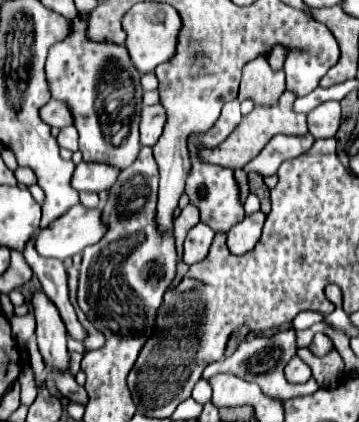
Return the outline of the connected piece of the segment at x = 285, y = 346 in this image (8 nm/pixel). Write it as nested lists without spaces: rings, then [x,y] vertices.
[[[294,328],[282,330],[282,332],[278,332],[276,336],[270,336],[270,338],[264,338],[264,336],[250,338],[250,340],[240,342],[240,346],[236,348],[236,352],[230,358],[208,364],[202,378],[208,380],[208,378],[212,378],[216,374],[224,374],[224,372],[234,374],[234,376],[238,376],[246,382],[258,384],[262,394],[266,394],[270,398],[296,398],[296,396],[316,392],[318,386],[294,386],[294,390],[292,390],[290,382],[284,378],[284,366],[288,364],[292,354],[296,354],[296,332],[294,332]]]

